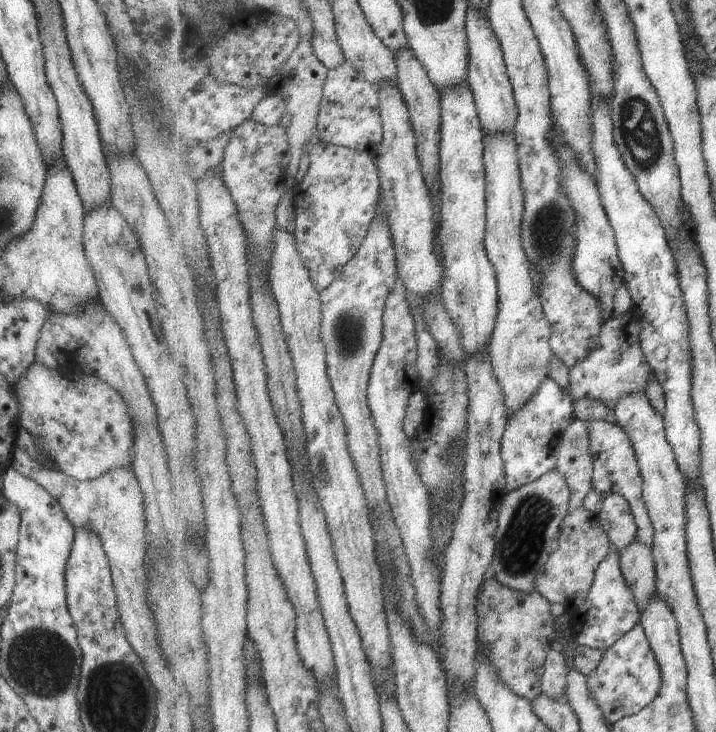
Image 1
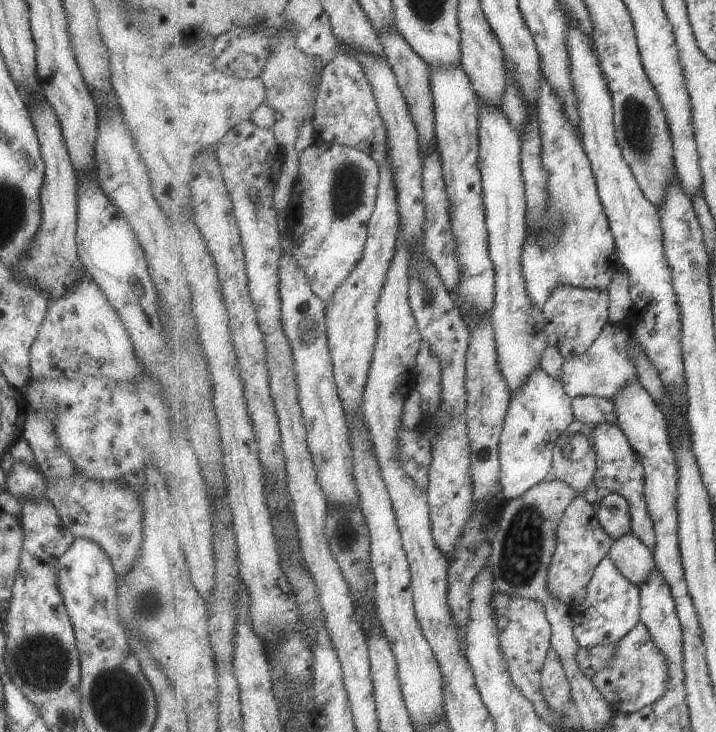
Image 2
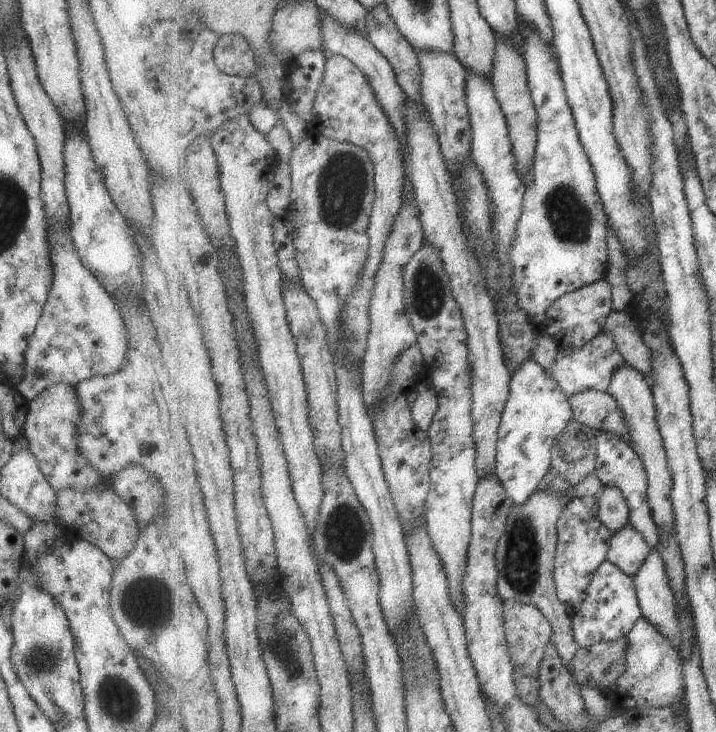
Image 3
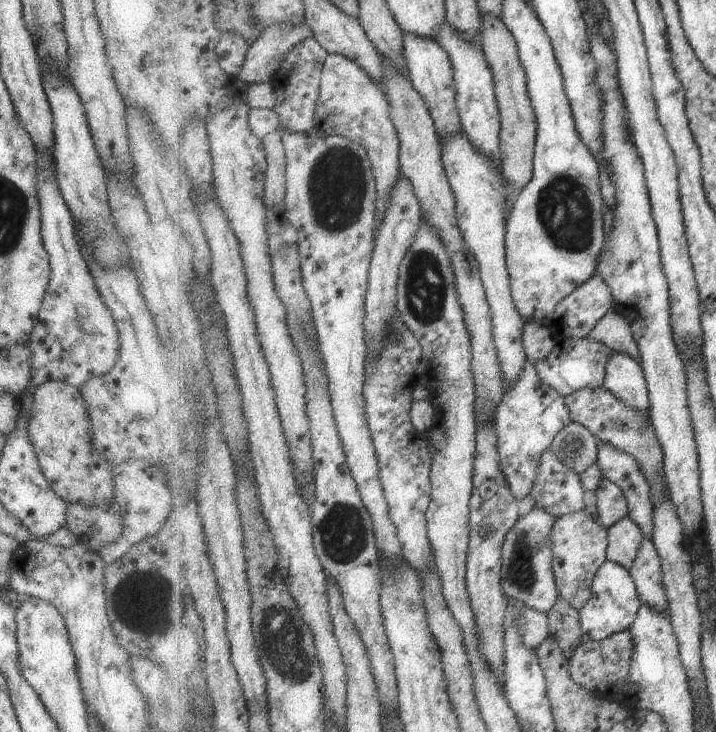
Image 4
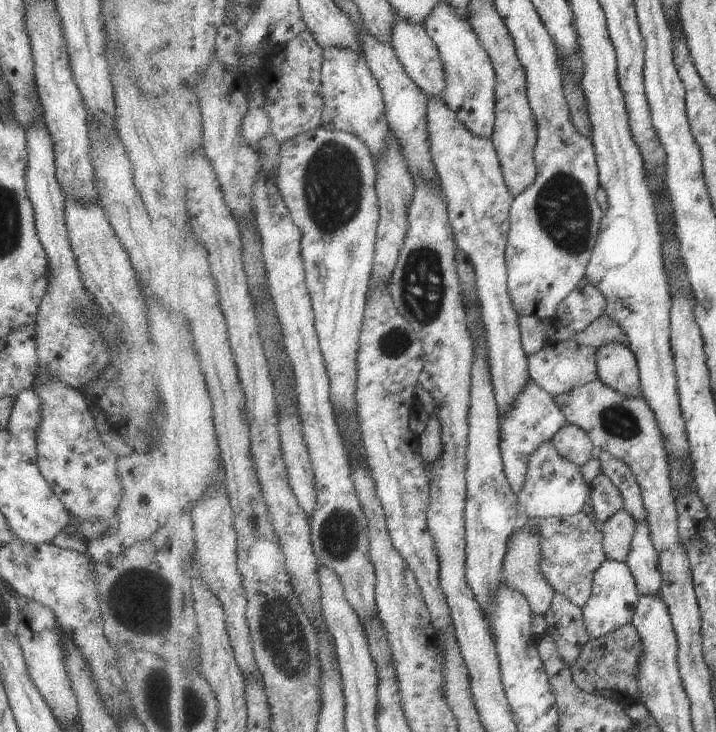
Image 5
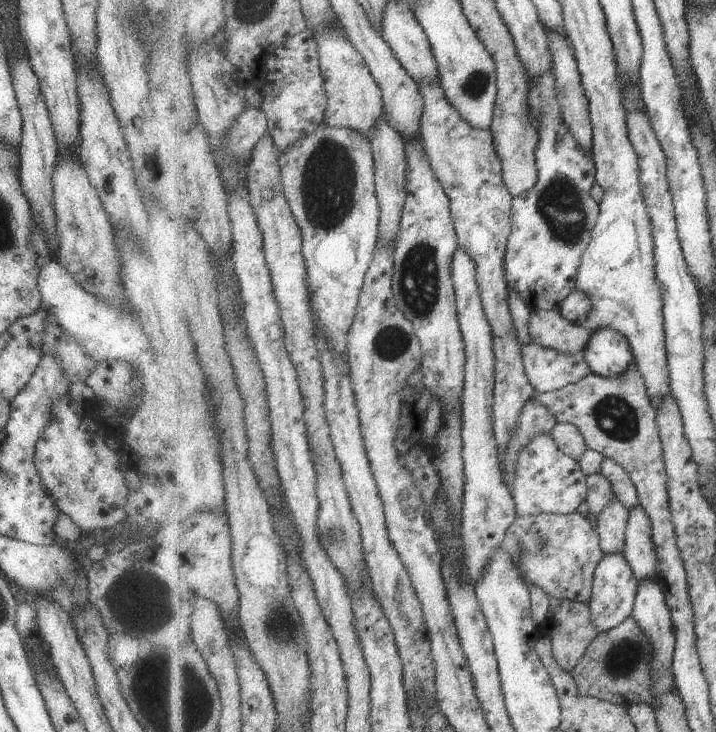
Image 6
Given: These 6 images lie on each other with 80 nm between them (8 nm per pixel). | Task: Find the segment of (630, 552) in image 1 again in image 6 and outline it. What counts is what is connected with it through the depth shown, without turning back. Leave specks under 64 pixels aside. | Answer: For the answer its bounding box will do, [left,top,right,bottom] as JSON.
[596,498,630,554]

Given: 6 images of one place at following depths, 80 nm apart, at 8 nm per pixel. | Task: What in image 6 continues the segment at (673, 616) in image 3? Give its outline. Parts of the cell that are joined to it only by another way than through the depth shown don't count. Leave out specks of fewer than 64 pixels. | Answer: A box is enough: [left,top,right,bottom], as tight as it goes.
[623,508,658,582]

